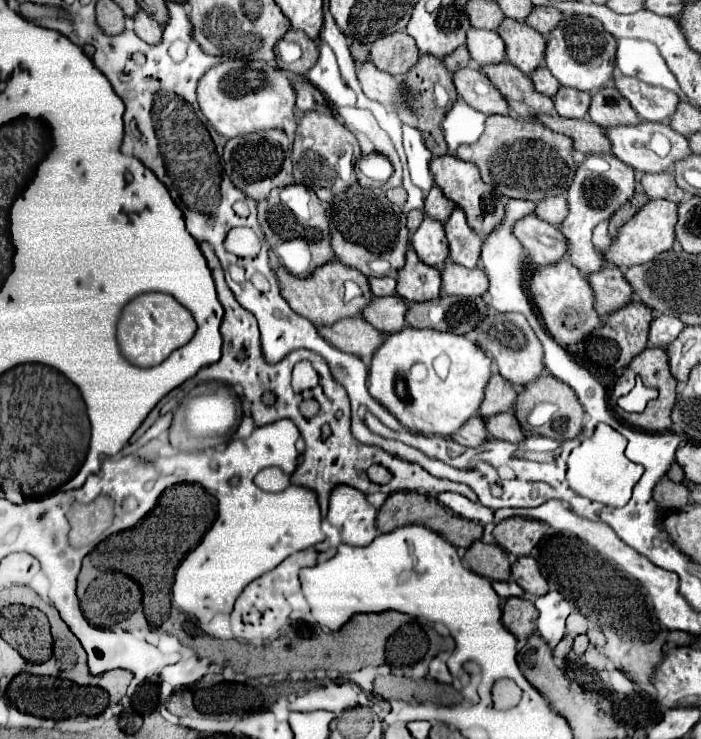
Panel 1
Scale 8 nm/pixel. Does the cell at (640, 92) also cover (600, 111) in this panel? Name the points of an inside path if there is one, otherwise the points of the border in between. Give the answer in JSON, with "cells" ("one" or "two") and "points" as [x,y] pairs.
{"cells":"two","points":[[613,83],[616,90],[619,90],[620,94],[628,99],[636,114],[639,114],[640,117]]}

